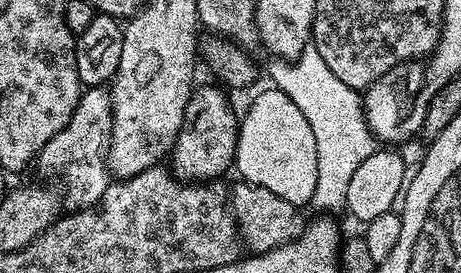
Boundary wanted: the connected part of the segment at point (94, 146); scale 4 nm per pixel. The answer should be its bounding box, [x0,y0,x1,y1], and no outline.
[38,86,112,211]

